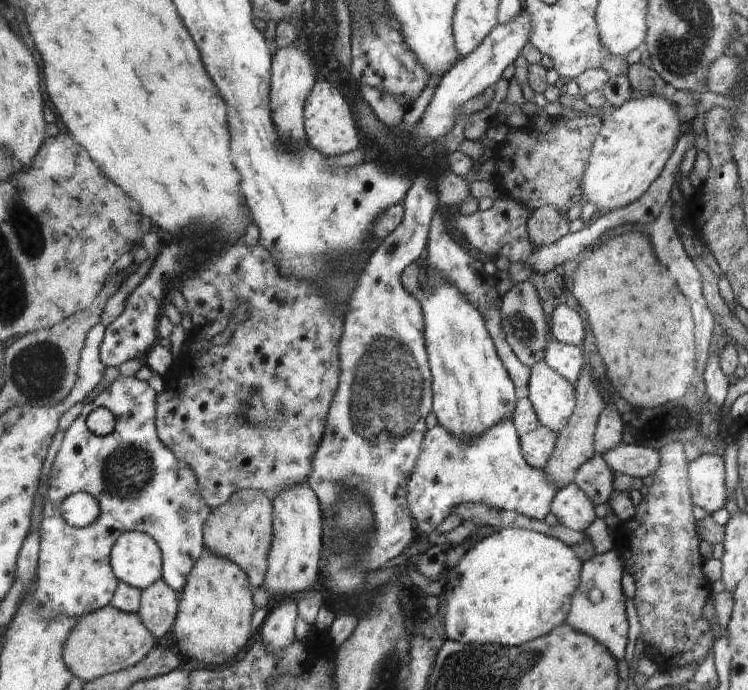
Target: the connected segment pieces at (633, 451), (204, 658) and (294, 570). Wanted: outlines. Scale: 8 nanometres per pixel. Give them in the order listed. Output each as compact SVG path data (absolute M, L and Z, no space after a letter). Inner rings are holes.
M621 444L613 450L599 454L611 471L616 474L643 479L653 476L660 468L660 454L656 449L642 444Z
M209 547L190 574L189 585L181 596L180 614L176 618L174 634L184 652L210 667L230 662L250 638L250 620L254 602L248 576L232 560L214 554Z
M307 482L284 488L272 497L274 506L274 543L270 550L266 586L272 596L298 594L310 590L318 578L318 560L322 554L324 519L317 492Z

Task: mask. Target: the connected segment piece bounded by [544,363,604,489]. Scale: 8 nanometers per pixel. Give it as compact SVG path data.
M585 363L582 372L580 372L578 383L576 384L577 409L574 410L573 417L569 419L569 425L557 434L557 445L553 450L553 457L549 459L549 464L544 469L546 478L548 478L550 482L554 482L554 486L558 486L558 489L573 483L577 471L597 454L594 434L596 433L596 422L602 410L604 410L604 402L602 402L600 394L598 394L596 388L594 388L590 370L591 367Z

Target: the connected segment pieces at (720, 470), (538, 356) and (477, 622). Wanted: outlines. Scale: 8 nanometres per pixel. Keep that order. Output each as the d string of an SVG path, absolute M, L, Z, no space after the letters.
M702 453L698 458L689 462L687 474L689 492L695 506L703 508L710 516L725 508L728 492L725 486L725 465L722 455Z
M530 281L516 284L502 296L500 303L502 331L514 355L528 368L543 361L549 330L536 288Z
M505 527L483 538L482 541L478 542L462 556L458 565L452 570L446 571L447 577L443 590L444 600L446 600L446 614L444 614L446 638L470 645L494 644L504 648L522 646L522 644L534 641L536 638L545 636L557 629L559 625L564 623L564 612L569 614L568 610L572 609L573 595L577 593L578 586L581 585L580 566L583 565L580 564L580 560L576 558L574 552L572 547L562 543L560 539L550 537L549 535L544 536L544 534L520 527Z

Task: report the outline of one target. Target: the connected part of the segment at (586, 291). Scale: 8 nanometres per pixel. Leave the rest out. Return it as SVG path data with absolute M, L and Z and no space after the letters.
M630 231L606 240L594 248L574 272L574 297L588 314L596 346L606 365L607 377L621 397L632 406L656 409L685 397L686 388L694 376L694 320L688 300L670 280L668 270L656 260L652 246L640 232Z

